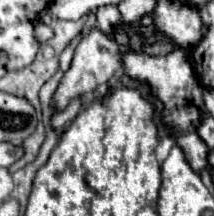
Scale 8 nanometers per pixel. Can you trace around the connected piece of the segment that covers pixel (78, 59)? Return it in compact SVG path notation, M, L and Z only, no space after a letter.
M91 30L85 38L81 38L81 42L75 48L75 56L73 56L71 68L65 72L61 84L59 84L59 88L55 92L55 98L53 98L55 110L63 110L69 104L69 100L79 96L81 92L105 86L113 74L117 74L121 70L123 73L122 63L119 62L119 52L121 50L123 48L117 46L111 38L103 36L101 30Z

